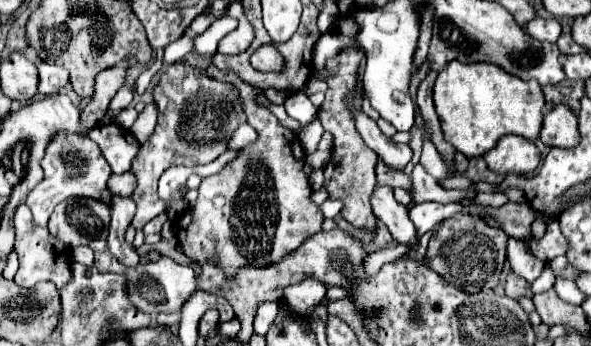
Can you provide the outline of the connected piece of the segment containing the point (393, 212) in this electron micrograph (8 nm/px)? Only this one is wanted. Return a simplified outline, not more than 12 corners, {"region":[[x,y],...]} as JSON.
{"region":[[377,186],[373,214],[397,244],[419,246],[409,208],[397,204],[391,188]]}

